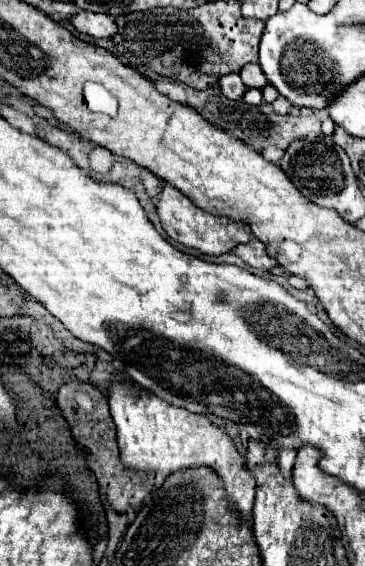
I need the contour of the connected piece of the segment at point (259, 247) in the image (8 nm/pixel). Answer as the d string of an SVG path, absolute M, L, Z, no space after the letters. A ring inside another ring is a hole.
M251 239L249 243L239 243L233 251L235 251L235 255L239 255L247 265L257 267L257 269L263 269L263 271L271 271L271 269L277 265L277 261L267 255L265 245L263 245L259 239Z

